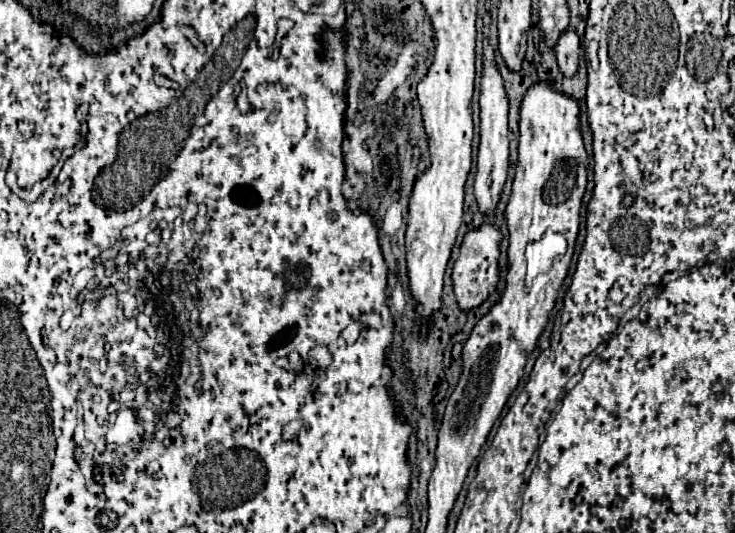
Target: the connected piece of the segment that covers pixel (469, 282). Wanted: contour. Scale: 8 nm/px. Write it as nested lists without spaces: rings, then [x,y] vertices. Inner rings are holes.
[[[482,223],[480,227],[476,227],[464,235],[464,241],[460,245],[460,255],[458,255],[454,269],[452,269],[454,295],[456,295],[458,307],[462,311],[468,313],[472,309],[478,309],[490,297],[490,293],[494,293],[498,279],[500,279],[498,277],[500,241],[502,241],[502,233],[490,223]]]

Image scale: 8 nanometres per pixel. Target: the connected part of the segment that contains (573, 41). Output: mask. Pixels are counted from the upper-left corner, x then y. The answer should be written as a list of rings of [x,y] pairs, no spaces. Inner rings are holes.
[[[568,27],[556,45],[558,67],[566,77],[572,77],[578,69],[578,51],[580,51],[580,37],[574,31],[574,27]]]

